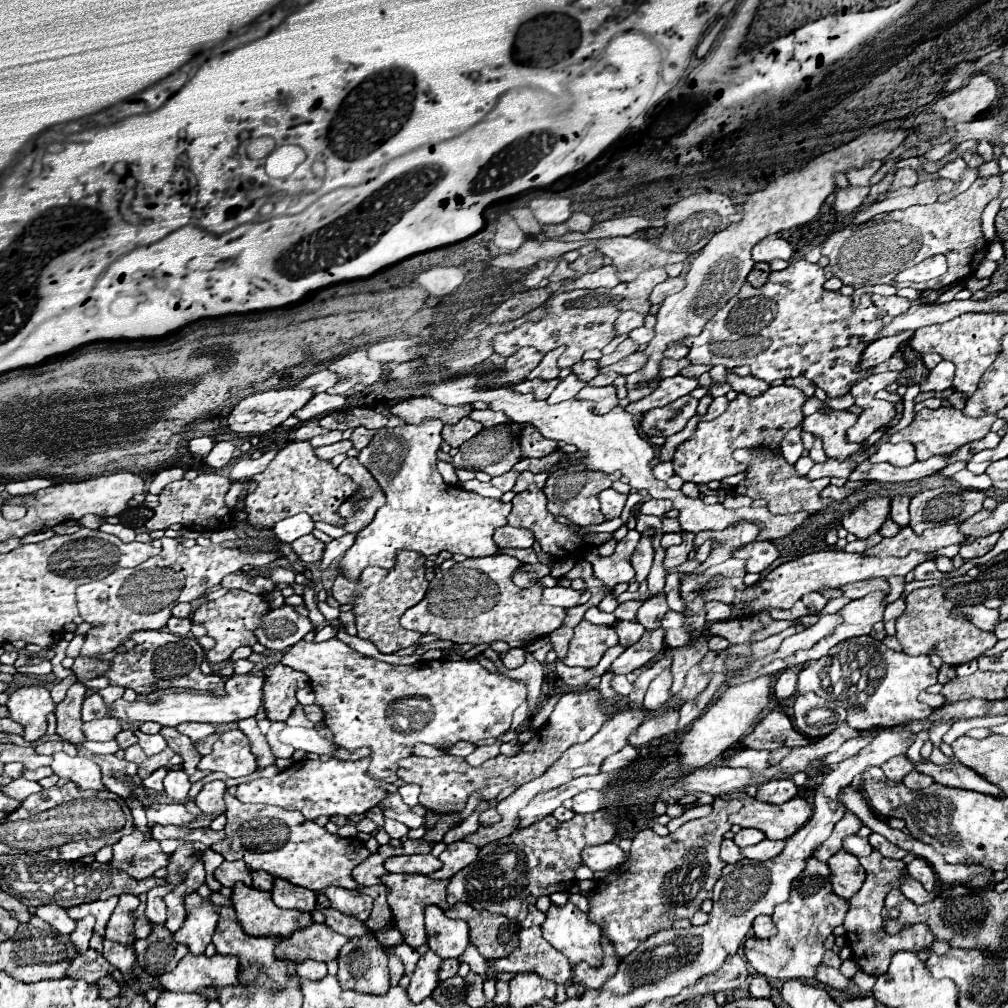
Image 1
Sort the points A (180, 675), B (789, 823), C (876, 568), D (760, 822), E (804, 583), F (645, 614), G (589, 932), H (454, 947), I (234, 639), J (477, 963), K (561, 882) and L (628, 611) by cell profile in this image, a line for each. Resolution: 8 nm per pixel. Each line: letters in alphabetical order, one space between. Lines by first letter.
A
B D
C E
F
G
H
I
J
K
L

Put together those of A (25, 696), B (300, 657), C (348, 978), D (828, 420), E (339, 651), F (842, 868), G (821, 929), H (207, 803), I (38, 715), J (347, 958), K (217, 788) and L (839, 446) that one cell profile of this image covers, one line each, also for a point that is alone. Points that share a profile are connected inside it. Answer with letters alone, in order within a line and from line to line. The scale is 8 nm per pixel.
A I
B E
C J
D L
F
G
H K

